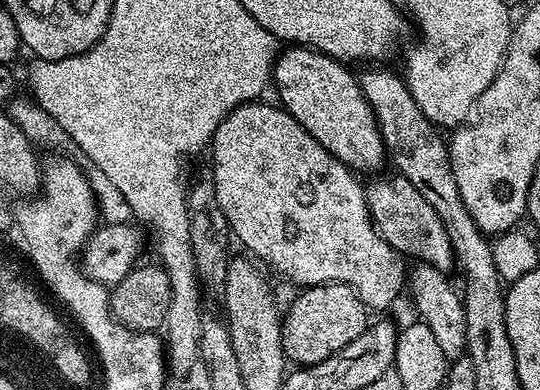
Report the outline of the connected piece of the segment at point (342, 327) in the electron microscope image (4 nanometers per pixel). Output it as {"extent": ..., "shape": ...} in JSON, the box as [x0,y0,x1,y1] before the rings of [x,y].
{"extent":[281,282,369,367],"shape":[[[325,282],[321,286],[300,289],[298,293],[281,318],[283,352],[292,363],[304,367],[329,360],[333,352],[341,352],[345,344],[357,340],[357,336],[368,329],[369,311],[353,288],[340,282]]]}

